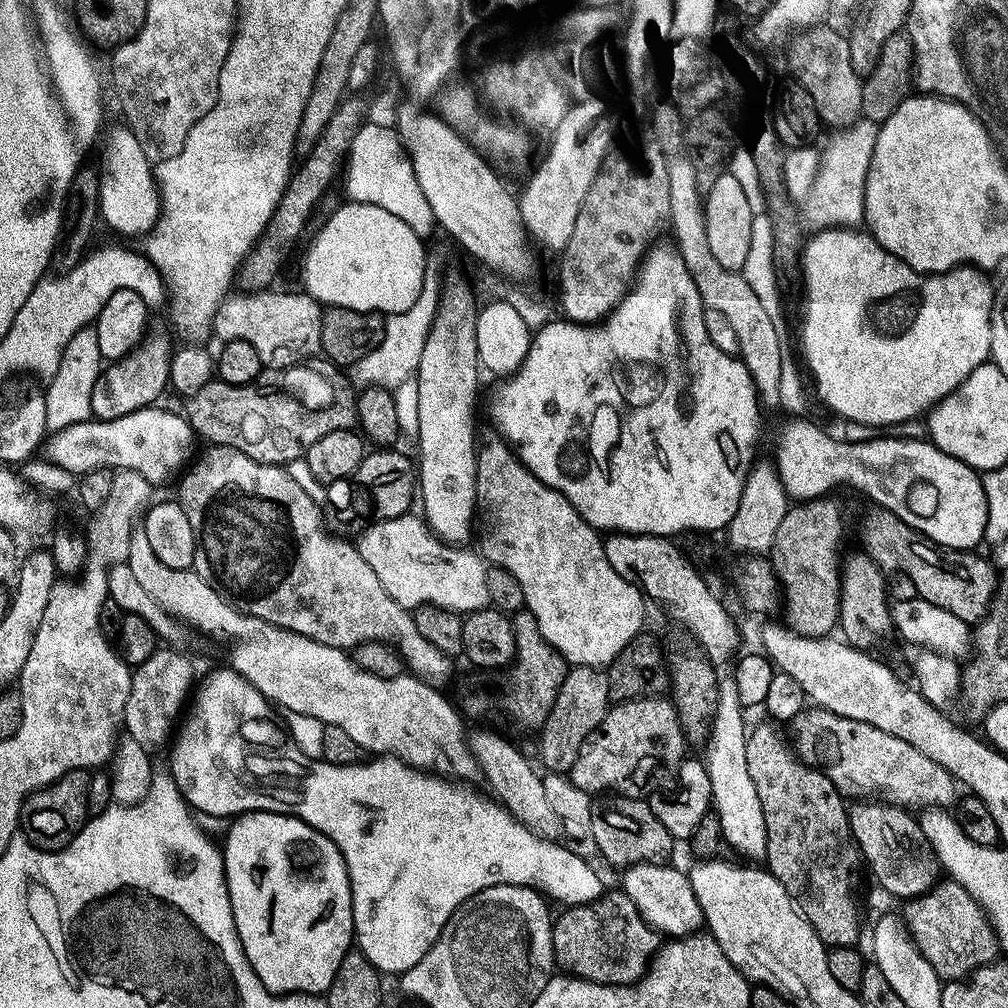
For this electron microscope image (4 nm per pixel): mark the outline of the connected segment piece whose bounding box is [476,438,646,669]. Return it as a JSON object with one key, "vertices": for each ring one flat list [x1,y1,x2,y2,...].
{"vertices":[[500,438,495,439,488,440,485,444,483,441,476,453,476,512,478,513,479,527,480,524,484,527,484,533,481,534,480,545,478,545,479,551,489,565,504,568,510,574,514,574,514,578,520,583,520,589,524,595,524,608,538,622,538,630,542,634,544,641,551,648,555,648,556,653,563,660,567,660,569,665,572,666,580,665,582,667,603,669,611,664,612,659,635,636,639,636,645,627,644,608,646,609,646,601,644,595,633,584,626,582,626,578,622,578,622,574,618,574,618,570,614,570,614,566,610,566,610,562,606,562,604,541,601,533,597,529,591,528,582,518,582,514,578,514,578,510,574,510,574,506,570,506,570,502,566,502,566,498,562,494,558,494,558,490,550,490,550,486,546,486,546,482,534,478,534,474,530,474,530,470,512,451,511,444]]}

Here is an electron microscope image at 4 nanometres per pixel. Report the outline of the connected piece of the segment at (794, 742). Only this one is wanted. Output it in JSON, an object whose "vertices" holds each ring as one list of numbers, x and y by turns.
{"vertices":[[809,707,791,721,790,743,803,764,821,769,845,798,871,798,893,806,935,806,945,810,957,803,958,781,910,742,866,722,842,718,825,708]]}

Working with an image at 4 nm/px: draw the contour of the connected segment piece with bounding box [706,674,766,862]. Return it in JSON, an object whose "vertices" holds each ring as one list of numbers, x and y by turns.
{"vertices":[[731,674,721,675,716,686,716,707,712,709,712,722,706,741,706,763,710,774,712,808,718,822,722,822,722,834,730,842,737,857,749,856,749,861,760,862,766,854,766,818,762,818,762,802,758,802,758,790,746,770,746,742,748,732,744,728,745,709,738,702,738,686]]}

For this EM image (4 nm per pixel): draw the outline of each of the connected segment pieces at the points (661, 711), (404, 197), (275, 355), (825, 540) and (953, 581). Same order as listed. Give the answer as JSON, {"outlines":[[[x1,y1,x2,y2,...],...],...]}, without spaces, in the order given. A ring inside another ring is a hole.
{"outlines":[[[647,696,641,700,621,700,609,707,602,722,582,742,570,779,574,786,589,794,604,792,600,794,642,800,675,777,680,763,686,759,684,748,684,733,680,731,680,719,671,699]],[[365,122,348,150,343,178,344,192,348,195,345,197,349,201,390,210,394,218,402,218,402,222,406,222,406,226,410,226,410,230,421,238,428,238,432,231,437,231,438,225,430,210,430,202,426,202,426,194,422,194,418,178,414,178,414,166,408,157,408,149,395,127]],[[301,291,245,292,229,295,218,306,212,323,212,336,217,341,241,340,254,346,265,368,285,368,305,363,320,352,320,318,318,301]],[[832,498,802,500,793,503,788,509,786,518,778,525,778,534,770,549,772,570,782,593,782,616,785,616,787,627,798,636,806,638,824,638,828,632,837,627,840,619,840,565,842,551,840,543,844,540,844,524,840,521,840,508],[784,548,792,551,792,556,784,556]],[[879,506,869,507,860,524,862,551,886,574,901,572,912,583,911,591,942,610,950,610,958,618,979,622,988,613,992,595,996,592,998,572,991,559,979,556,976,550,942,548,915,532,902,518]]]}

